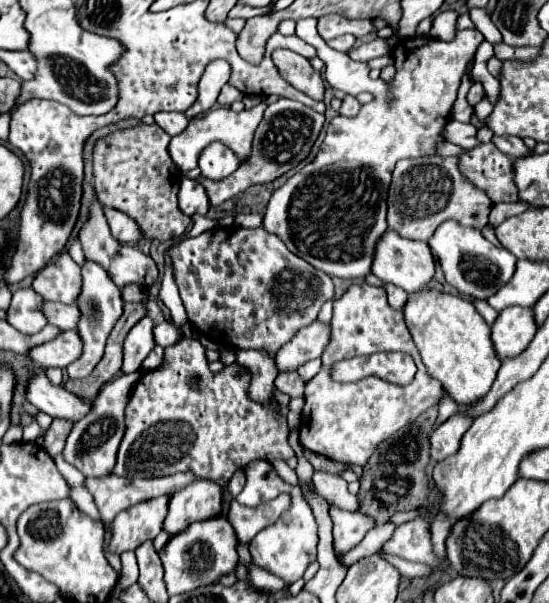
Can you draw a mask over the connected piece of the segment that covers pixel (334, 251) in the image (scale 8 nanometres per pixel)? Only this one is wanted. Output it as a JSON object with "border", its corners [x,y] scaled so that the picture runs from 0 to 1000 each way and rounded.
{"border":[[[554,30],[539,36],[539,60],[554,70],[568,73],[579,86],[579,96],[594,106],[590,129],[605,146],[616,146],[630,156],[656,156],[674,153],[681,169],[663,172],[645,196],[623,196],[614,191],[594,219],[583,252],[568,269],[546,279],[536,292],[521,299],[517,308],[495,318],[495,328],[485,342],[481,355],[481,378],[510,398],[550,431],[568,438],[572,444],[594,451],[597,458],[616,461],[663,461],[670,458],[685,418],[685,405],[692,391],[703,385],[703,325],[707,325],[707,302],[714,302],[714,279],[732,262],[761,262],[761,259],[787,259],[794,255],[794,242],[812,235],[801,219],[809,219],[809,206],[816,206],[823,176],[831,169],[831,156],[849,123],[856,103],[863,100],[867,80],[878,73],[878,56],[867,46],[834,50],[827,66],[809,70],[798,63],[740,63],[721,73],[714,83],[721,123],[714,136],[699,136],[696,129],[678,133],[670,126],[670,109],[663,103],[645,103],[634,90],[605,83],[576,53],[576,30]]]}

